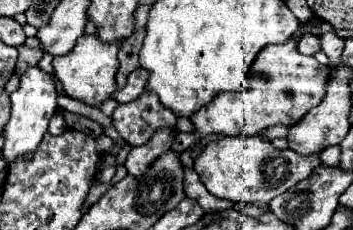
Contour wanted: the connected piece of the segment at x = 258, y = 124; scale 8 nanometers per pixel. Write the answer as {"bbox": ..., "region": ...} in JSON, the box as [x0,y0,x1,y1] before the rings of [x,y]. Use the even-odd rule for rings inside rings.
{"bbox":[172,39,326,151],"region":[[[288,39],[282,45],[264,47],[256,61],[248,71],[248,79],[252,81],[248,91],[236,93],[218,93],[208,105],[198,109],[190,121],[194,131],[178,133],[172,145],[174,151],[184,151],[196,141],[204,139],[212,133],[222,135],[256,135],[268,127],[296,125],[312,107],[316,107],[324,99],[324,83],[326,83],[326,65],[318,63],[316,57],[302,55],[298,51],[298,39]]]}

